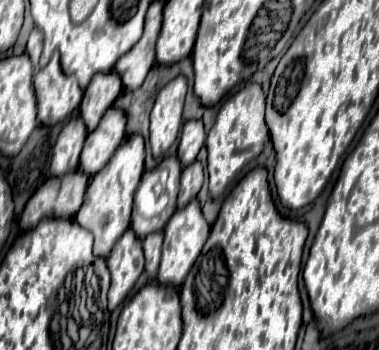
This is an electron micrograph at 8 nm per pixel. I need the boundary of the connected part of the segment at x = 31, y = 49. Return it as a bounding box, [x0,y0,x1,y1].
[27,27,43,71]

